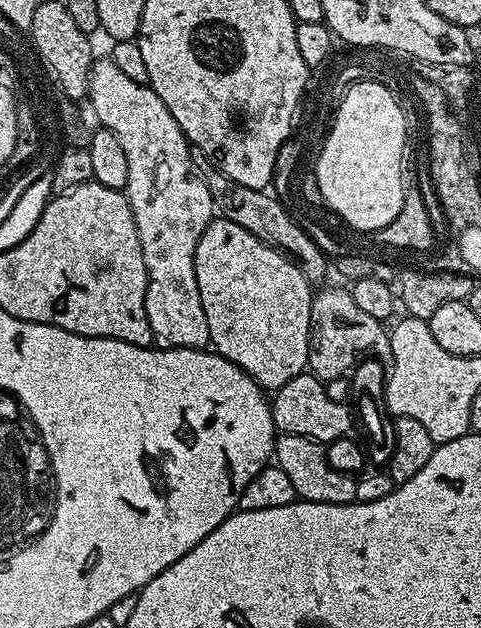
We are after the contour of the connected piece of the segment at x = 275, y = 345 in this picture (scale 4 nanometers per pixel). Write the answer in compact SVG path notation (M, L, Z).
M214 218L208 223L202 238L198 242L198 250L194 254L194 274L198 278L198 294L202 298L202 310L206 310L206 326L210 330L210 344L215 351L230 362L234 362L246 374L250 374L250 378L254 378L254 382L265 390L275 390L286 386L286 382L290 382L290 378L299 376L301 372L308 368L308 351L310 350L310 338L312 337L312 297L314 288L294 261L289 260L277 248L266 246L261 240L254 238L254 234L250 234L250 230L242 230L242 226L238 226L238 222Z

